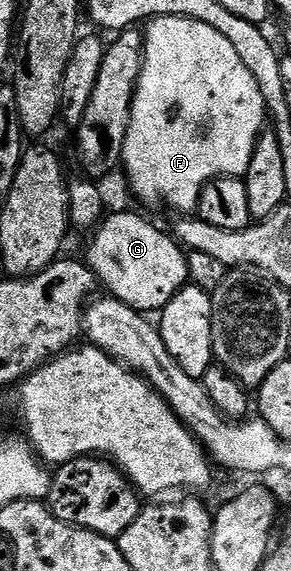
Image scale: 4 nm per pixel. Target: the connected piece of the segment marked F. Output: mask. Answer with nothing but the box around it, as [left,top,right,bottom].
[121,18,268,216]

